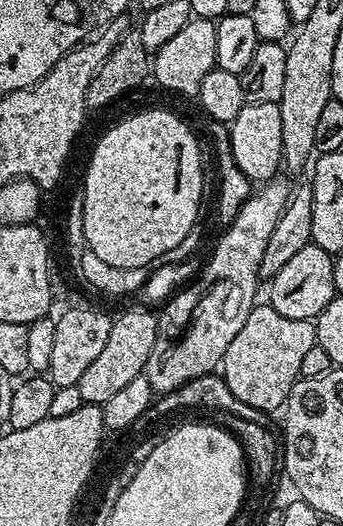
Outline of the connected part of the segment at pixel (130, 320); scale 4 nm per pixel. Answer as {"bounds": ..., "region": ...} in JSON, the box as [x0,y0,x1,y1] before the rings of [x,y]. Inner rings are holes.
{"bounds":[77,311,157,405],"region":[[[126,311],[117,316],[112,325],[112,333],[108,333],[108,341],[104,349],[92,361],[92,365],[82,376],[77,387],[83,404],[101,405],[114,396],[123,385],[136,381],[136,377],[146,370],[148,357],[152,357],[152,345],[156,345],[157,314],[150,311]]]}

